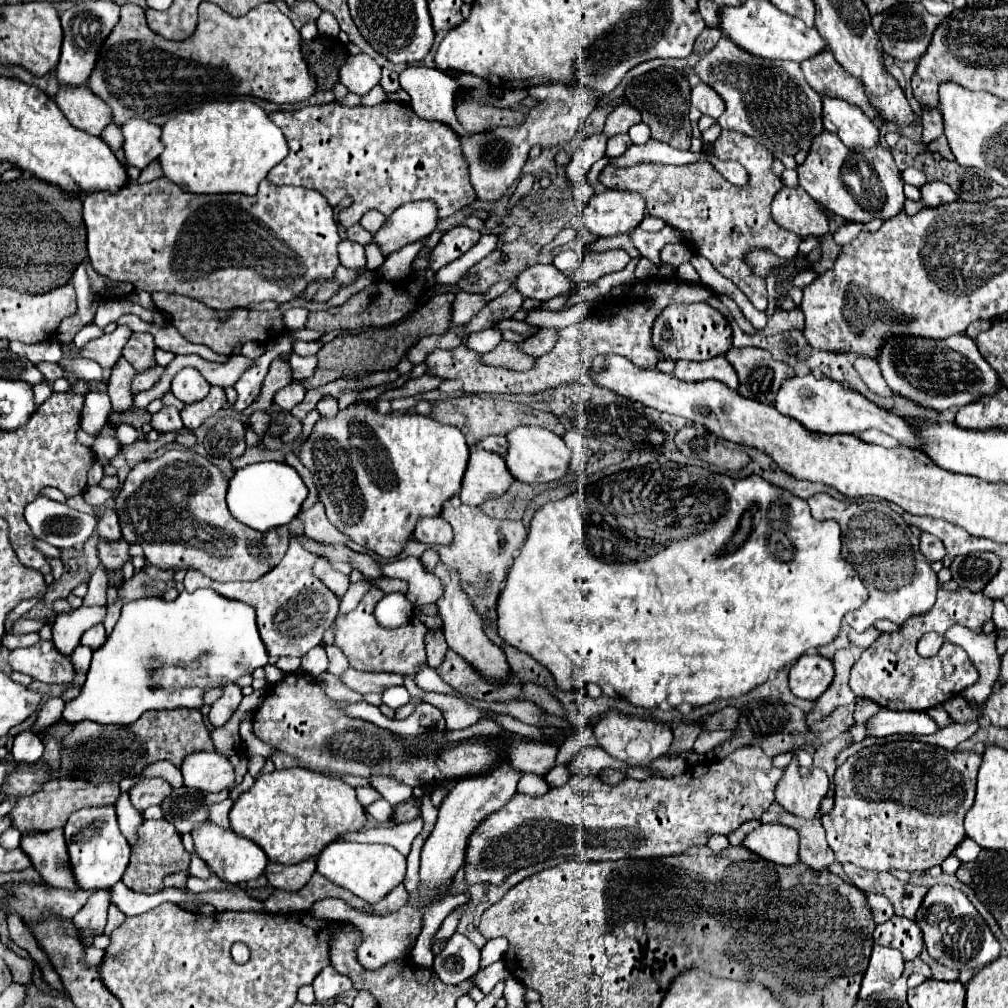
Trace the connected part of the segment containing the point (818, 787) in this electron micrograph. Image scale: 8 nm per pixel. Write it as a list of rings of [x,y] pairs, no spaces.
[[[792,762],[784,778],[776,786],[776,802],[786,812],[802,818],[814,818],[820,810],[820,802],[828,792],[828,776],[820,768],[812,768],[808,776],[800,776],[798,764]]]

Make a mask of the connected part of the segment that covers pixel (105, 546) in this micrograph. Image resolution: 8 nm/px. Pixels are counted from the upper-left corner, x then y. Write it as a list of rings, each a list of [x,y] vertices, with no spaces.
[[[100,540],[100,544],[98,544],[100,562],[106,566],[106,570],[112,570],[112,572],[122,570],[124,562],[130,560],[128,548],[130,548],[130,544],[126,544],[126,540],[118,540],[118,542]]]

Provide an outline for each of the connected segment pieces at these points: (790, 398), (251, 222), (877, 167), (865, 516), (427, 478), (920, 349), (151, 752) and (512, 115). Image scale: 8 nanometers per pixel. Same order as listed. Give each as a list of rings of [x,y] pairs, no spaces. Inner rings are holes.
[[[808,374],[804,378],[794,376],[790,380],[784,380],[782,388],[778,390],[774,406],[776,406],[778,412],[798,420],[808,430],[814,430],[814,432],[822,432],[822,434],[858,434],[858,432],[876,428],[876,430],[882,430],[882,432],[890,434],[892,438],[896,438],[902,446],[920,448],[918,434],[914,432],[914,428],[910,424],[906,424],[904,418],[876,406],[874,402],[870,402],[862,394],[856,394],[852,390],[842,388],[842,384],[838,384],[836,380],[830,380],[830,378],[820,378],[818,380],[812,374]]]
[[[168,178],[148,184],[128,182],[118,192],[98,192],[84,198],[88,230],[88,258],[92,268],[114,280],[132,282],[144,292],[188,296],[216,310],[232,310],[250,302],[288,302],[302,294],[310,282],[332,280],[338,260],[338,224],[334,210],[320,192],[302,186],[276,186],[262,180],[258,194],[190,194]]]
[[[822,132],[814,140],[808,158],[798,166],[800,186],[822,206],[848,222],[866,222],[870,218],[888,220],[904,206],[904,180],[894,164],[892,154],[880,146],[874,152],[850,152],[842,140],[830,132]]]
[[[816,494],[810,498],[810,512],[816,520],[836,520],[842,530],[842,556],[848,560],[848,564],[860,574],[866,590],[868,600],[854,612],[848,612],[844,616],[846,624],[850,624],[856,632],[864,632],[868,626],[872,626],[878,620],[892,620],[896,624],[904,624],[908,618],[928,612],[934,606],[936,590],[938,590],[938,578],[932,572],[928,560],[918,552],[918,538],[910,532],[908,524],[902,520],[900,514],[896,514],[888,502],[884,500],[836,500],[828,494]]]
[[[350,404],[336,418],[320,418],[302,444],[302,464],[312,472],[314,486],[326,506],[328,520],[350,540],[382,558],[398,556],[412,538],[414,526],[424,516],[440,516],[442,504],[460,494],[460,480],[468,464],[468,446],[454,426],[438,424],[418,414],[378,414],[370,404]]]
[[[966,334],[948,336],[944,340],[930,340],[922,336],[886,336],[878,350],[878,364],[886,384],[894,392],[938,412],[950,406],[966,406],[984,394],[992,396],[1004,388],[996,372],[978,352],[974,340]]]
[[[174,708],[162,712],[146,712],[134,724],[96,724],[96,722],[78,722],[64,734],[62,758],[60,758],[60,776],[62,778],[80,778],[90,784],[120,782],[142,772],[152,762],[170,760],[180,768],[182,760],[190,752],[212,752],[216,750],[210,738],[210,730],[200,720],[200,710]]]
[[[476,102],[460,104],[456,108],[456,116],[462,128],[468,132],[486,132],[498,126],[514,128],[526,120],[526,114],[520,110],[510,110],[510,108],[502,110],[496,106],[480,106]]]

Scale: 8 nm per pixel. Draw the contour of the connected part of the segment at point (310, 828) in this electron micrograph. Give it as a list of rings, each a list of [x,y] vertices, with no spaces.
[[[288,768],[288,770],[274,770],[270,774],[262,774],[256,778],[254,786],[240,794],[230,810],[230,828],[252,842],[256,842],[270,862],[280,864],[298,864],[306,858],[316,858],[322,848],[338,836],[348,832],[360,832],[366,824],[364,806],[356,800],[356,792],[352,786],[342,782],[340,778],[330,778],[320,772],[312,772],[306,768]]]

